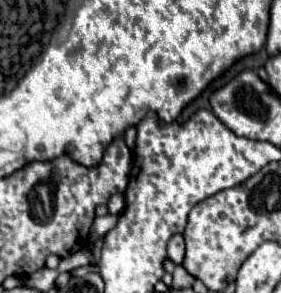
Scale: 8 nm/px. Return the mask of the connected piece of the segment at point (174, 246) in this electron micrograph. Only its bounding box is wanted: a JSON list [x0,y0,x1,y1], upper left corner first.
[167,234,185,264]

